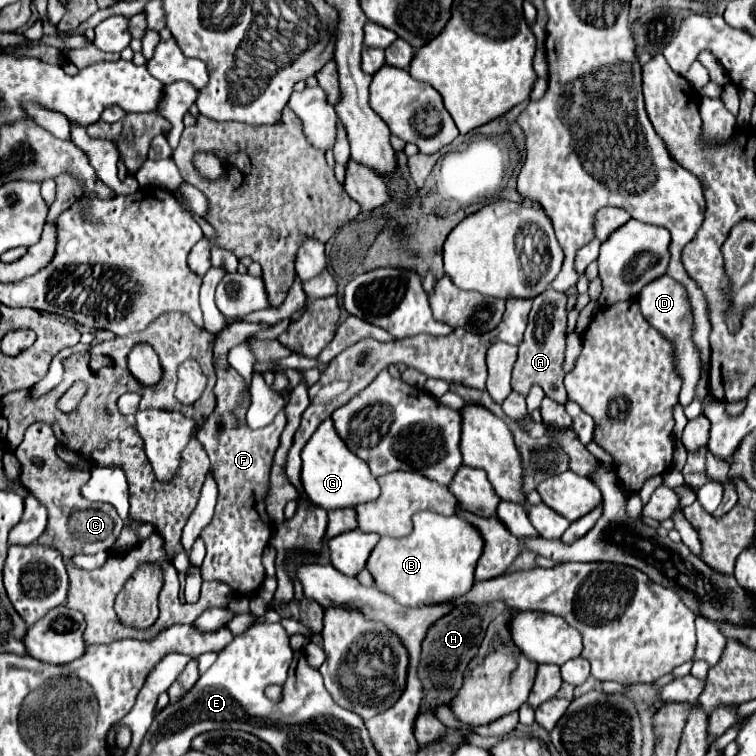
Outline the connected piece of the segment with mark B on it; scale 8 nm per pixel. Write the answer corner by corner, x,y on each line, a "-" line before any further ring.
420,511
414,515
414,531
398,539
382,537
366,567
380,591
390,593
404,607
416,607
426,601
440,603
468,593
474,585
474,569
482,551
484,539
466,519

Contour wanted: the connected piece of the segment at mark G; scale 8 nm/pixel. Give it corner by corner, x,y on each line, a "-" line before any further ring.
331,417
318,425
314,435
302,449
302,485
308,499
326,511
356,507
360,503
368,503
380,497
380,485
376,477
370,473
368,463
360,461
360,457
356,457
344,445
344,441
338,437
334,429

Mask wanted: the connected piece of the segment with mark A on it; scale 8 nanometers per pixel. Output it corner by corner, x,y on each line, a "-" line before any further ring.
546,289
544,293
540,293
540,297
534,297
534,305
530,311
530,319
528,319
528,327
524,333
524,339
520,343
520,351
518,351
518,359
514,363
512,369
512,389
520,395
528,395
532,385
540,385
546,393
546,397
554,399
560,405
566,405
568,395
564,389
564,349
566,349
566,295
558,293
554,289

